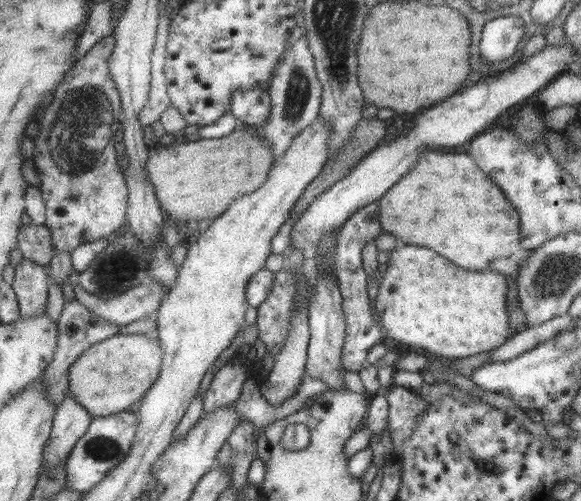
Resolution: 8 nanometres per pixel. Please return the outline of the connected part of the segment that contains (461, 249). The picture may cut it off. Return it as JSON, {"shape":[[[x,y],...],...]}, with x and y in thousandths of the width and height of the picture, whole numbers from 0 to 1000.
{"shape":[[[728,299],[714,331],[645,405],[657,461],[695,489],[731,491],[807,541],[847,541],[890,557],[914,501],[895,491],[892,425],[866,381],[804,305]]]}

